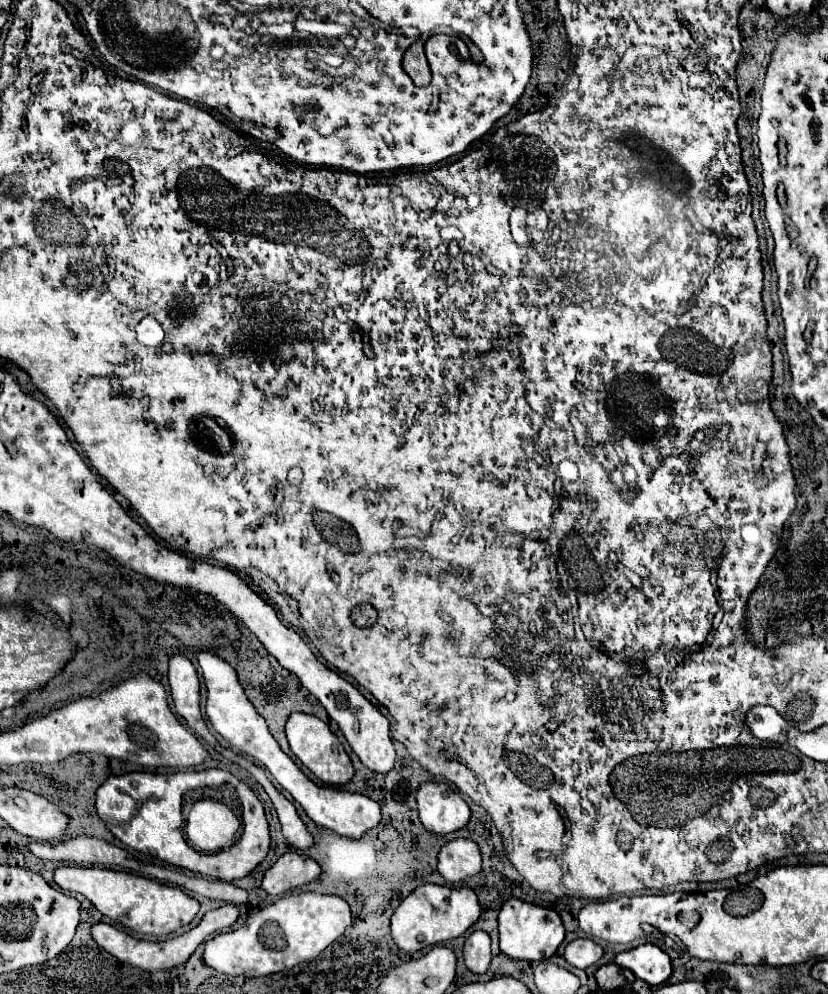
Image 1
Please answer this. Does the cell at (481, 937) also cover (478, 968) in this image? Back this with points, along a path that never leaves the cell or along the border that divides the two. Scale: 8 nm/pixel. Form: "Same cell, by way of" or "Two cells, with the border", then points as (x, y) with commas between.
Same cell, by way of (481, 953)

